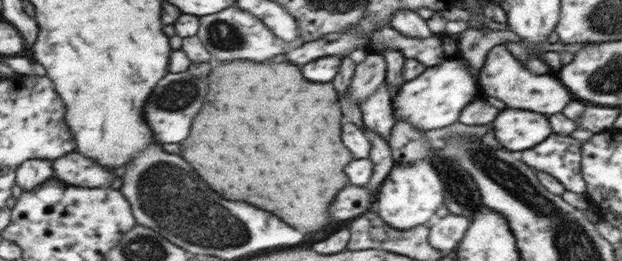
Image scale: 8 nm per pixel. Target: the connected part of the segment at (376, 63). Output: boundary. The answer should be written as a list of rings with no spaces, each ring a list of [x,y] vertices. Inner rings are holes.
[[[367,51],[367,55],[355,68],[348,85],[348,98],[360,106],[380,84],[386,81],[386,60],[379,52]]]

